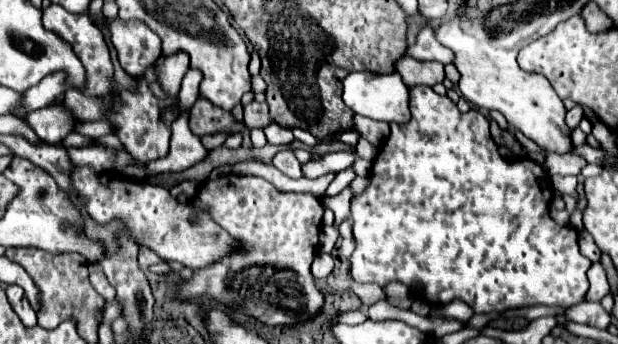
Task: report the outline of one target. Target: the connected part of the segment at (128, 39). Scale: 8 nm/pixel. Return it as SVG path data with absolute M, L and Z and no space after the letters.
M113 18L107 22L107 28L111 32L111 44L117 50L119 64L127 74L141 74L161 56L161 38L145 26L145 22L123 22L121 18Z

